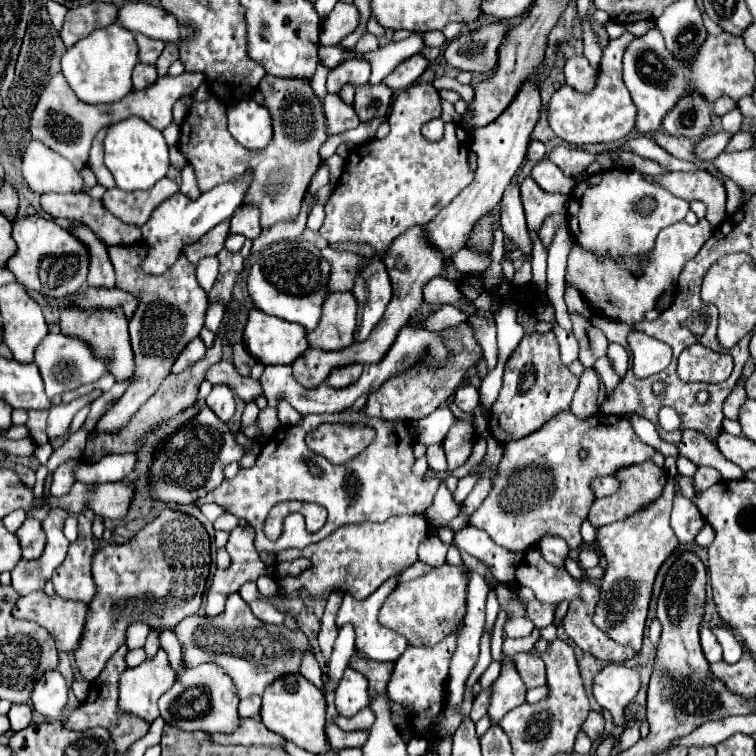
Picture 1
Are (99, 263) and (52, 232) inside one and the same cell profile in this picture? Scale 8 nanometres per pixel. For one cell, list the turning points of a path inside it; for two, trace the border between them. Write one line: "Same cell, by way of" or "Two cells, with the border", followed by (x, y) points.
Two cells, with the border (71, 228), (72, 233), (82, 243), (85, 243), (85, 246), (88, 246), (89, 249), (89, 273), (87, 278), (87, 286)

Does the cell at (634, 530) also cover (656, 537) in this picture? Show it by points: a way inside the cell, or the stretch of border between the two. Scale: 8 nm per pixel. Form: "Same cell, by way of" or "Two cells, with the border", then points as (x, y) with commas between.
Same cell, by way of (645, 534)

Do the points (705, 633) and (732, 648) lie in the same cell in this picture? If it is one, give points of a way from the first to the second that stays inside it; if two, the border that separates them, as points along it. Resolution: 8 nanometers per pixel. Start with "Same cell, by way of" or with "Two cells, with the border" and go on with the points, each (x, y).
Two cells, with the border (711, 629), (712, 633), (716, 636), (718, 643), (720, 643), (720, 645), (722, 646), (723, 660)

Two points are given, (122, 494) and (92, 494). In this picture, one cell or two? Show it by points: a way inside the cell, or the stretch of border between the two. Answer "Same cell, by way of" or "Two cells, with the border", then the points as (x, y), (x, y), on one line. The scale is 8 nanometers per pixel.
Same cell, by way of (121, 495)

